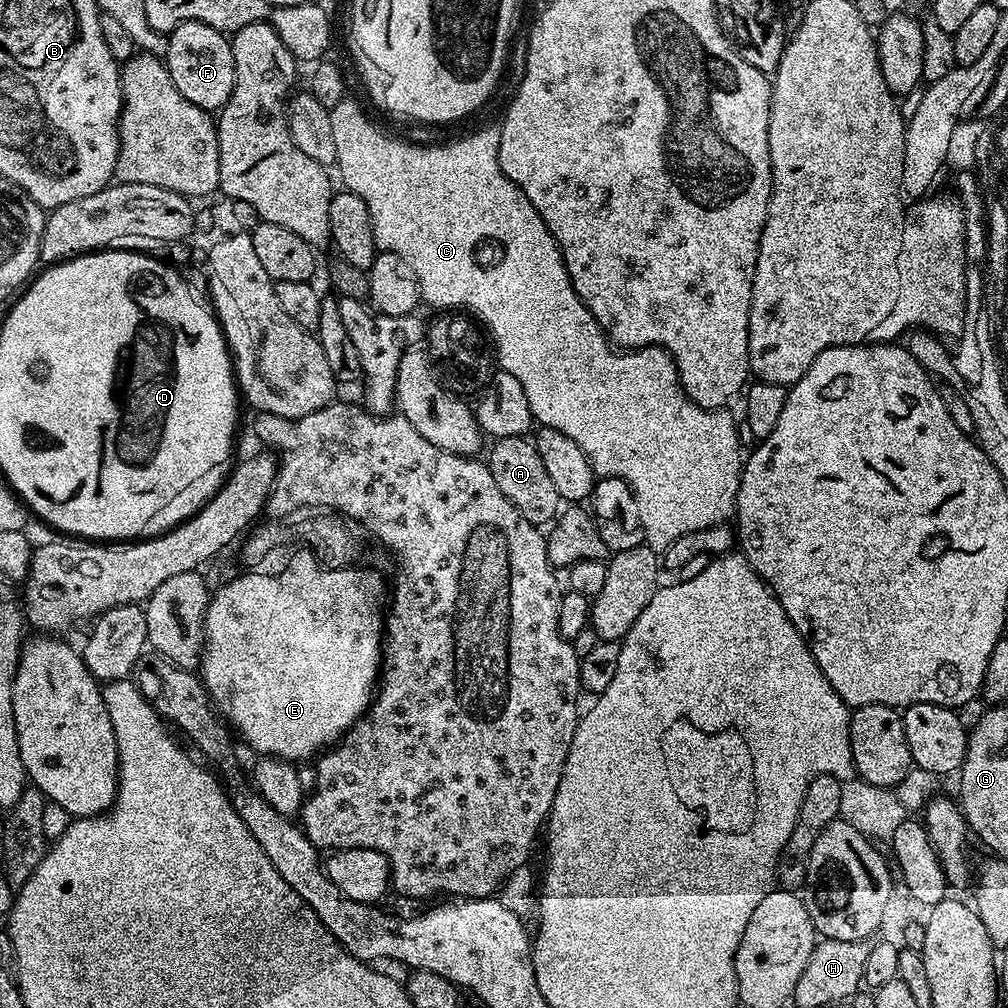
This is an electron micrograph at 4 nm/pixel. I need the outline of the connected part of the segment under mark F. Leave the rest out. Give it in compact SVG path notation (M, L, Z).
M182 20L173 32L167 33L167 37L166 63L174 86L178 86L181 94L190 98L194 106L206 109L209 114L223 108L234 90L236 77L231 39L214 26L206 26L197 20Z

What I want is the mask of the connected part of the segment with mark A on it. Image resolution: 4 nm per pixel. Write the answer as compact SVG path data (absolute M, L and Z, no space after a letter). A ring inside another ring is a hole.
M527 435L502 436L491 441L492 449L486 455L486 463L490 474L494 474L494 482L498 482L498 490L510 498L510 502L530 523L537 526L547 525L555 521L562 508L558 490L549 477L546 466L538 454L535 443Z

